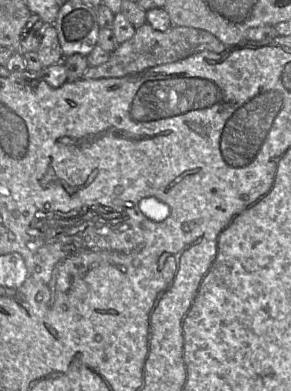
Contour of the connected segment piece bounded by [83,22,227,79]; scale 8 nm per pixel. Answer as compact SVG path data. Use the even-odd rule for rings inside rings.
M148 22L137 27L129 40L118 44L107 62L99 66L89 66L84 79L124 77L140 73L148 68L184 59L201 51L223 52L227 46L206 30L185 26L172 26L167 31L154 29Z

